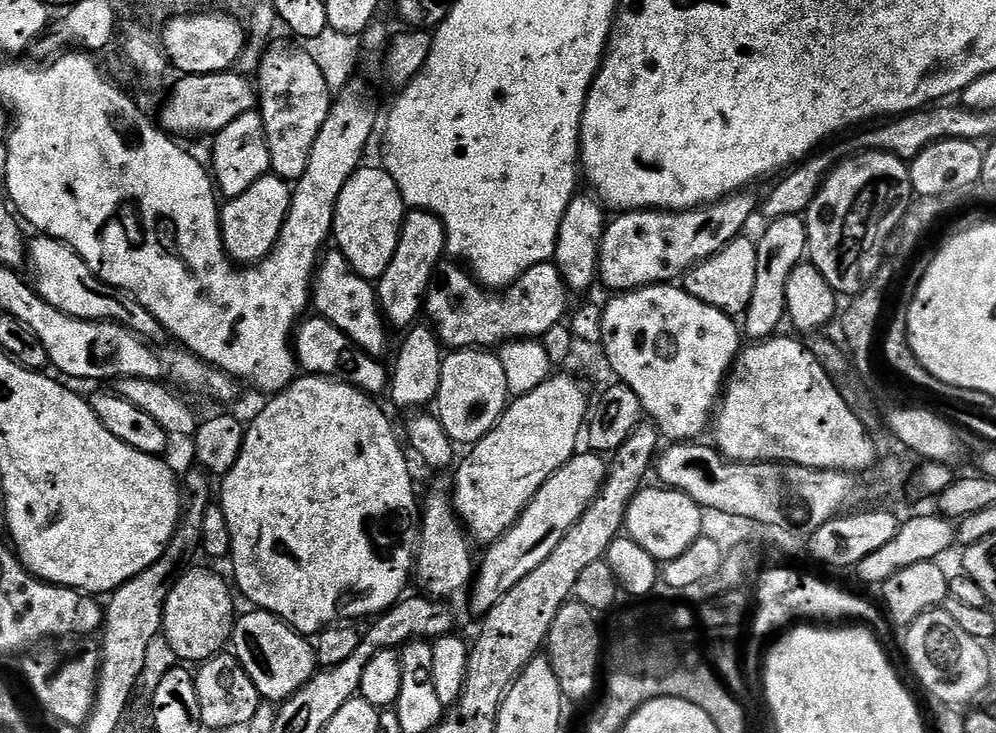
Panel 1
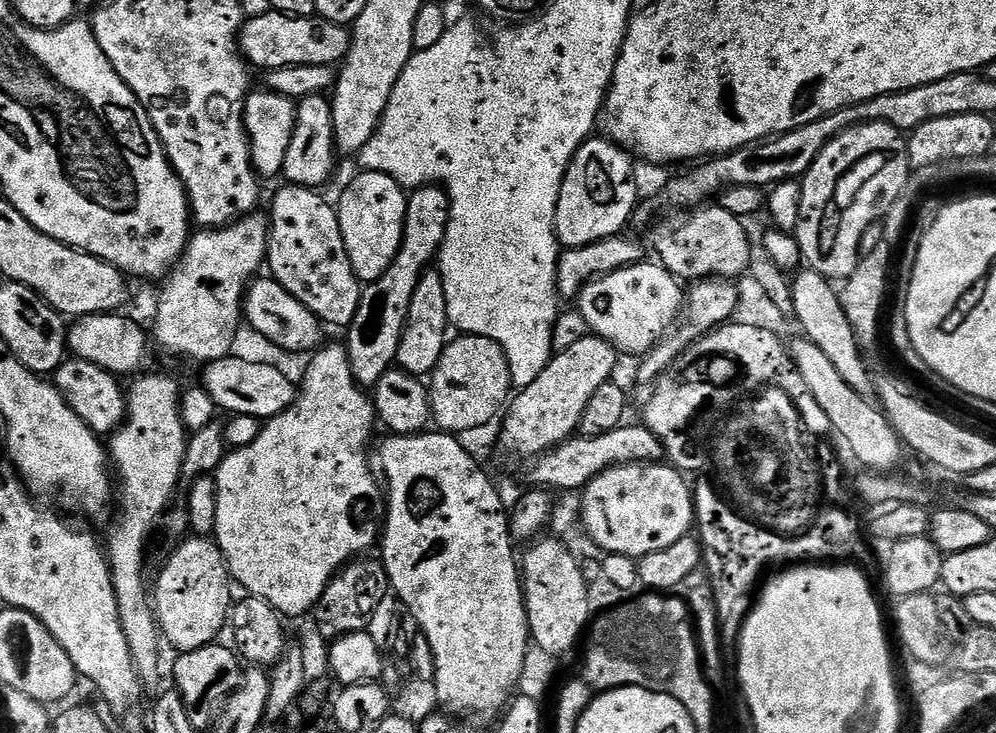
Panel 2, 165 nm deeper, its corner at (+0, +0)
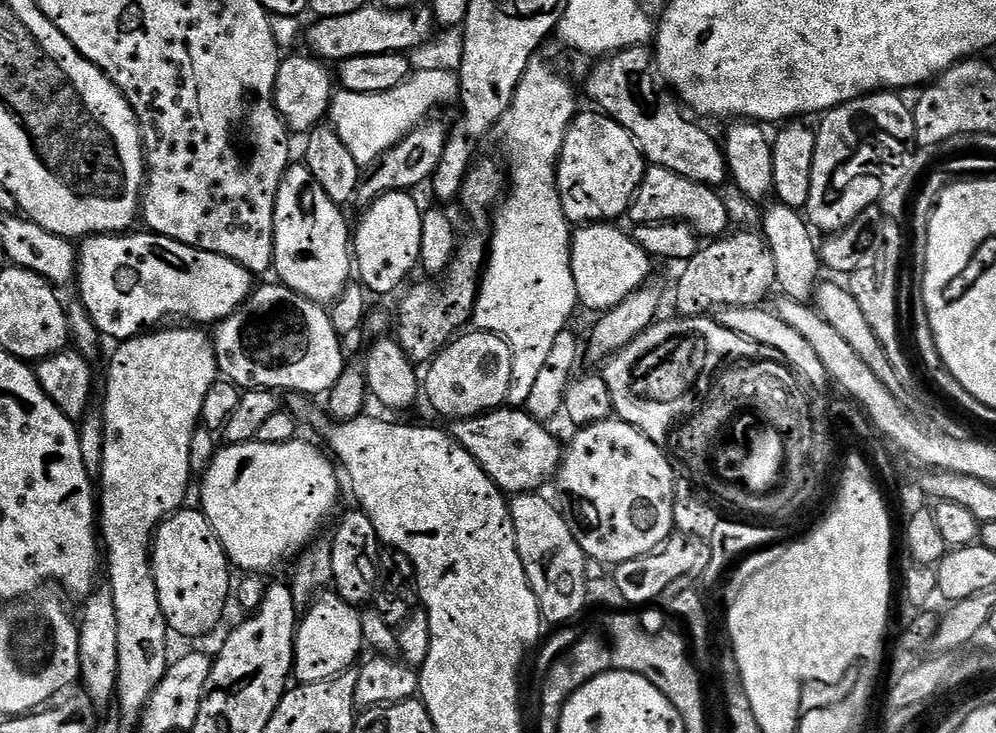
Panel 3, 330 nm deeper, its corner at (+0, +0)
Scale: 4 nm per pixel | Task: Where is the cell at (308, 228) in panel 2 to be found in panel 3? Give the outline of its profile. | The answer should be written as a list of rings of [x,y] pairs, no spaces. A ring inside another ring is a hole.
[[[302,162],[289,163],[284,177],[280,179],[274,206],[274,272],[280,275],[277,276],[279,283],[321,306],[331,305],[337,300],[354,276],[354,256],[350,251],[350,224],[344,221],[340,212],[343,212],[341,205],[334,203],[326,194],[326,190],[318,186],[314,174],[310,174],[307,166]]]

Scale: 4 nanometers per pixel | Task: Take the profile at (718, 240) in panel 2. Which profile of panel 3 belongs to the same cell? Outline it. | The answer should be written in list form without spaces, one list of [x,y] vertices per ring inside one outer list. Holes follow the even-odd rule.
[[[649,167],[645,171],[642,182],[632,198],[632,207],[628,209],[626,216],[627,219],[632,219],[633,225],[661,222],[690,224],[700,238],[719,238],[730,228],[726,206],[717,189],[690,182],[690,178],[682,178],[665,168]]]

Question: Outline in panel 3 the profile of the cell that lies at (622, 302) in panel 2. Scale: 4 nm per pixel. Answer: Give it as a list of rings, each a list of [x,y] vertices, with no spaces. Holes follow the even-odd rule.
[[[612,222],[586,224],[572,233],[572,273],[576,299],[583,307],[585,304],[593,308],[596,314],[618,306],[618,302],[644,287],[649,279],[648,271],[654,267],[642,246],[638,246],[627,231],[616,227],[620,226]]]

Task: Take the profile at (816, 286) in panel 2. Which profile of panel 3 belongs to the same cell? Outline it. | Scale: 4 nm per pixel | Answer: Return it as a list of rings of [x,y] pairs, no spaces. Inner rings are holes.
[[[779,202],[773,205],[773,208],[763,209],[762,235],[768,241],[768,249],[774,254],[776,283],[787,299],[811,301],[822,273],[820,250],[817,241],[812,241],[813,229],[797,209]]]

